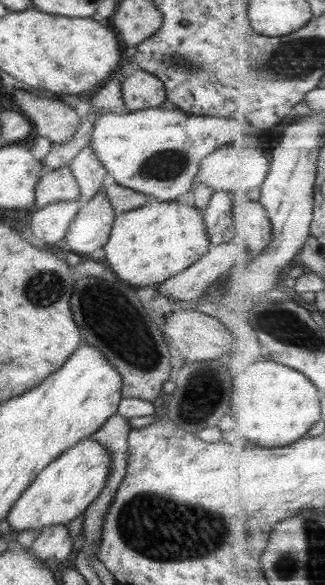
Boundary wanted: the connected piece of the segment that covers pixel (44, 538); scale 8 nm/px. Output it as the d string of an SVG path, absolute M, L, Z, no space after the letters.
M55 523L42 527L39 536L33 541L31 551L41 561L48 563L61 563L71 555L74 539L69 534L65 523Z

